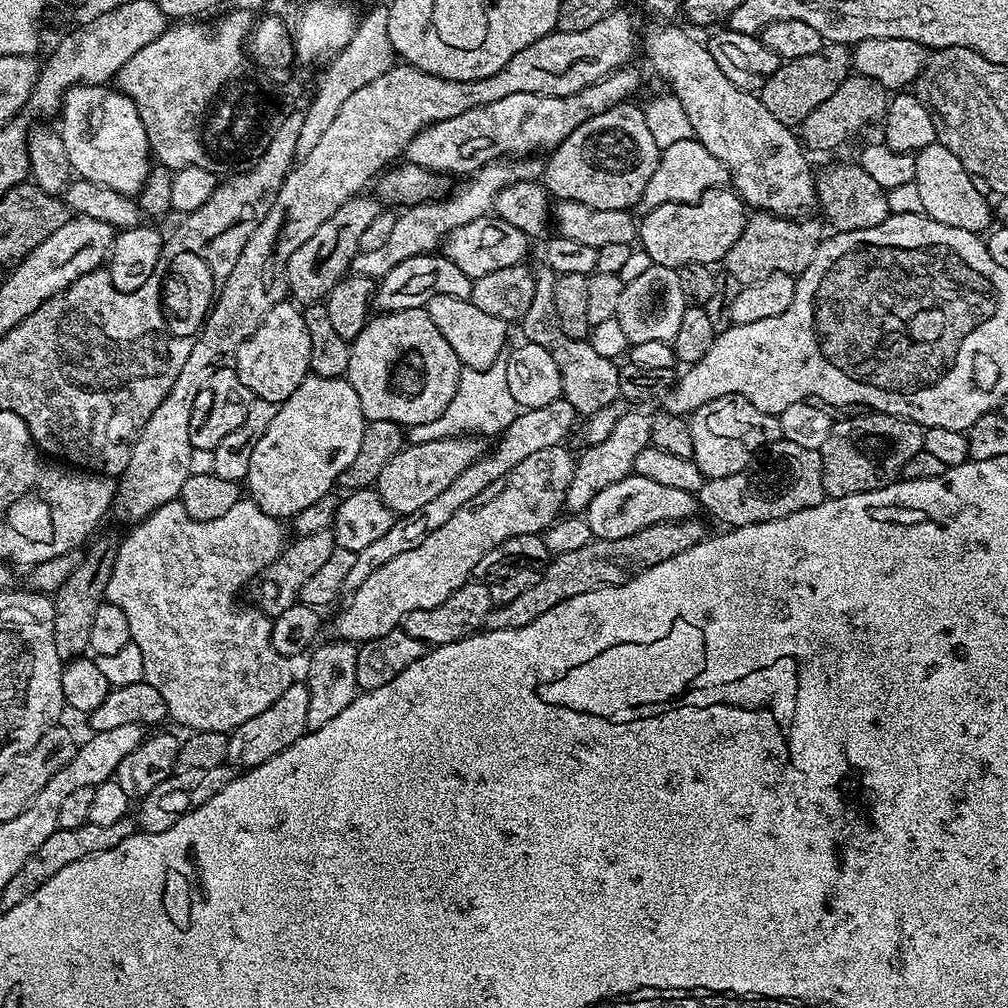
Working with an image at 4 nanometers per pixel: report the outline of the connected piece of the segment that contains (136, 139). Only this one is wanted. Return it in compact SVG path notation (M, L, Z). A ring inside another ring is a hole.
M78 84L64 97L63 116L64 125L59 125L58 131L79 179L131 197L143 190L150 171L150 149L140 112L131 98L112 86Z

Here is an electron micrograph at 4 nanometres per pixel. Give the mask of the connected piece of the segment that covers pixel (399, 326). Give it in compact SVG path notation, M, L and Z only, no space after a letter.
M411 308L410 310L376 314L369 319L362 331L357 334L355 340L351 341L350 362L348 363L346 379L350 382L350 386L354 386L354 394L358 394L358 402L362 402L362 414L365 421L385 420L401 426L411 426L422 422L434 422L434 418L438 418L442 414L442 410L446 410L446 406L450 406L450 402L454 398L454 390L460 381L461 371L461 362L454 354L454 350L450 350L450 342L446 342L446 338L442 338L442 334L438 334L438 326L434 326L434 322L428 317L427 311L424 308Z

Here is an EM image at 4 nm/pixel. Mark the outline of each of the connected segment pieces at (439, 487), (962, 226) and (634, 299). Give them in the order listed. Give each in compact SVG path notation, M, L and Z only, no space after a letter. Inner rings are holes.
M451 436L445 440L435 440L434 442L422 442L421 444L408 444L378 474L375 482L375 490L386 502L386 506L397 517L414 514L414 510L422 510L426 502L438 498L466 466L470 466L483 456L486 451L486 444L483 439L476 436Z
M939 142L931 144L915 153L915 157L914 183L918 186L918 198L922 198L923 215L934 222L942 222L946 226L977 234L983 233L993 223L991 220L994 220L994 208L991 203L988 205L989 197L974 188L972 175L965 170L962 162L958 162L958 158L954 158L954 154L950 154L950 150L946 150L946 146Z
M653 263L638 278L625 283L622 299L618 301L616 320L622 322L622 330L626 333L629 345L638 342L671 342L674 334L678 334L682 314L689 306L678 282L677 269Z

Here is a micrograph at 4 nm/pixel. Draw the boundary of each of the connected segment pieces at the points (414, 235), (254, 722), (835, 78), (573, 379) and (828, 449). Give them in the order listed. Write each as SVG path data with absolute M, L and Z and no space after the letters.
M516 158L511 162L487 164L471 173L470 178L459 188L453 187L448 195L435 198L427 203L405 207L394 222L394 230L390 238L378 250L359 251L352 260L351 271L358 276L369 276L374 282L380 277L390 274L394 266L406 262L406 258L427 256L432 248L445 239L447 233L458 230L458 226L466 226L466 222L474 222L478 218L489 215L493 211L496 196L503 188L519 180L539 181L543 177L545 161L540 158Z
M293 682L284 691L282 698L278 698L278 702L274 702L274 706L266 706L266 710L262 710L262 714L254 714L254 718L250 718L246 722L242 722L242 726L232 729L228 738L227 763L237 770L262 766L262 762L274 758L274 754L286 750L286 746L298 742L298 738L302 738L304 733L309 731L309 714L308 685L304 682Z
M829 43L818 54L806 54L806 58L783 61L780 68L774 70L770 78L766 78L758 95L766 110L770 110L778 122L799 126L806 114L810 114L810 110L822 106L822 102L826 102L826 98L830 98L830 94L834 94L842 82L846 82L851 72L852 53L849 45Z
M541 263L539 267L540 269L536 268L534 272L536 277L534 298L522 321L523 339L529 344L542 346L542 350L546 350L550 358L554 358L558 374L562 378L563 399L568 400L577 413L591 414L603 408L613 407L620 395L617 361L602 358L602 354L598 354L587 340L575 340L563 332L558 322L558 312L554 310L554 282L557 275L546 263Z
M871 410L858 418L837 419L830 430L830 438L826 438L819 451L824 495L835 498L884 488L899 477L902 466L923 447L924 429L913 420Z

